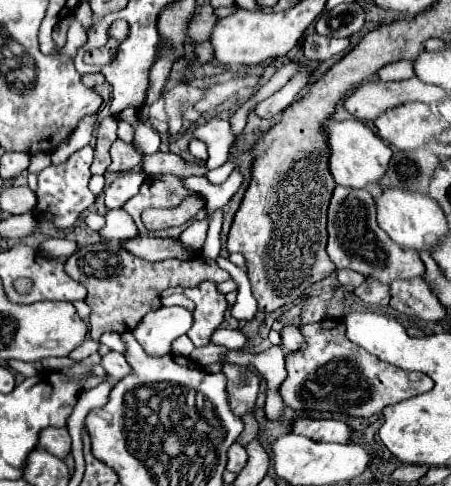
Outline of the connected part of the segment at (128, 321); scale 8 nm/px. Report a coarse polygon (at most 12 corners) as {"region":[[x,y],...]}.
{"region":[[95,243],[65,273],[87,287],[91,337],[133,331],[191,261]]}

